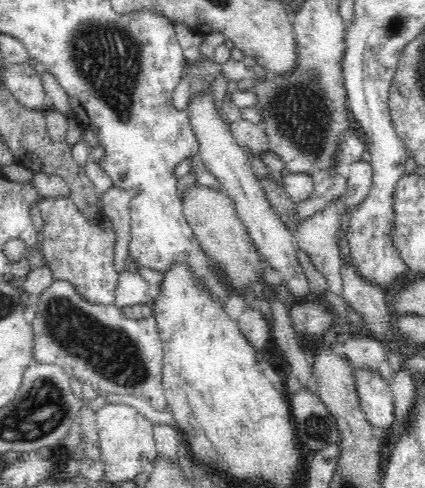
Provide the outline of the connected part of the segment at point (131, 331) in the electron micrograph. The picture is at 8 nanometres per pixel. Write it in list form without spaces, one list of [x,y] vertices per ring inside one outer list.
[[[54,280],[48,289],[45,289],[40,295],[37,303],[35,320],[32,322],[34,324],[34,360],[38,363],[44,364],[54,364],[60,369],[63,369],[69,378],[75,377],[79,380],[80,383],[86,381],[88,385],[92,386],[99,395],[104,395],[107,393],[112,394],[126,394],[126,395],[136,395],[145,400],[149,405],[151,405],[156,410],[164,408],[168,410],[167,399],[165,398],[165,391],[163,388],[163,347],[160,336],[158,335],[158,326],[156,325],[156,320],[152,313],[150,313],[146,318],[140,320],[128,319],[122,312],[119,307],[115,305],[105,306],[105,305],[96,305],[91,304],[86,301],[78,292],[75,291],[75,288],[72,287],[70,283],[66,281]]]

